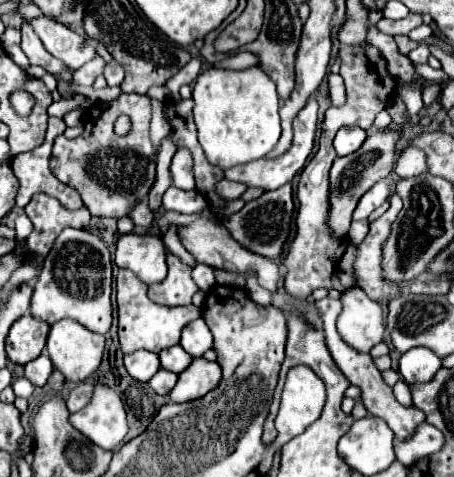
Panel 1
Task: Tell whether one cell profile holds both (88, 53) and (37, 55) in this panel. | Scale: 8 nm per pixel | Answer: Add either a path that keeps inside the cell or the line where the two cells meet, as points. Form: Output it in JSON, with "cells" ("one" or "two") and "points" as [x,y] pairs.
{"cells":"two","points":[[29,22],[34,27],[40,40],[42,40],[44,48],[54,58],[61,60],[61,63],[64,63],[65,67],[69,68],[69,71]]}

